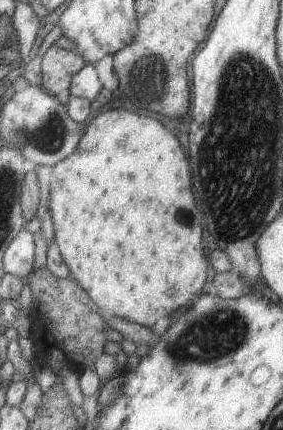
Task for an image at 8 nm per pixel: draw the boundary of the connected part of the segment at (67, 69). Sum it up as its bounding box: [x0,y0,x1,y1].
[41,45,86,105]

